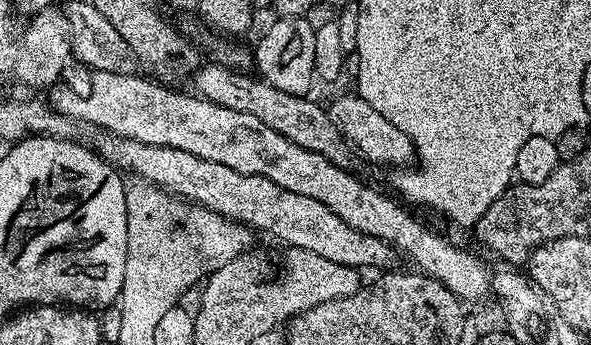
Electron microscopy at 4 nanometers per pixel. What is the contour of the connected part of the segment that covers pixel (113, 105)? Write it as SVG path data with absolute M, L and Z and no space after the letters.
M93 71L88 96L72 88L56 86L51 89L50 103L81 125L102 128L122 139L136 139L155 147L177 148L200 159L221 163L244 175L261 175L278 186L297 194L306 195L328 206L348 226L385 240L401 253L412 256L417 269L425 276L433 276L446 286L461 302L480 300L489 295L492 272L472 252L451 244L420 220L415 220L399 199L379 196L368 184L351 176L348 168L339 168L322 154L314 154L292 140L287 140L278 130L270 130L262 118L230 110L195 94L187 96L167 88L167 83L157 82L147 75L106 74Z

